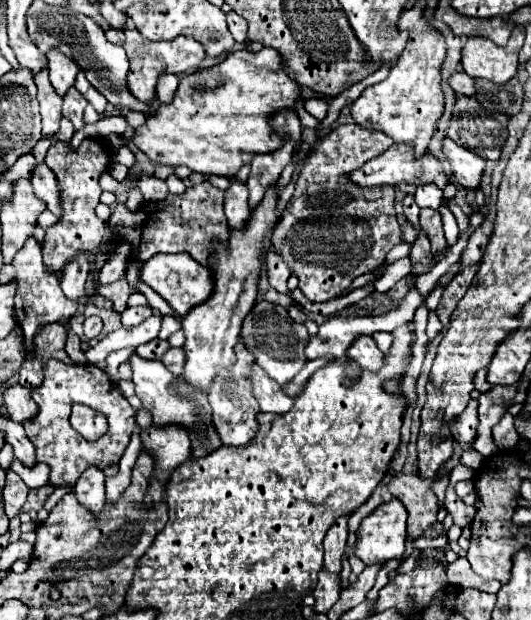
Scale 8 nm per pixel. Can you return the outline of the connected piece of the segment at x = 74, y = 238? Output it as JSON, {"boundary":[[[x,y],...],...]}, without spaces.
{"boundary":[[[85,139],[79,151],[71,151],[69,143],[57,141],[45,159],[47,167],[57,175],[61,197],[63,197],[63,213],[57,225],[47,229],[47,241],[43,245],[43,263],[47,271],[61,275],[63,267],[73,261],[77,253],[93,253],[101,245],[105,237],[105,221],[95,215],[95,207],[99,203],[101,187],[99,187],[99,173],[111,165],[111,153],[107,151],[101,139]]]}

